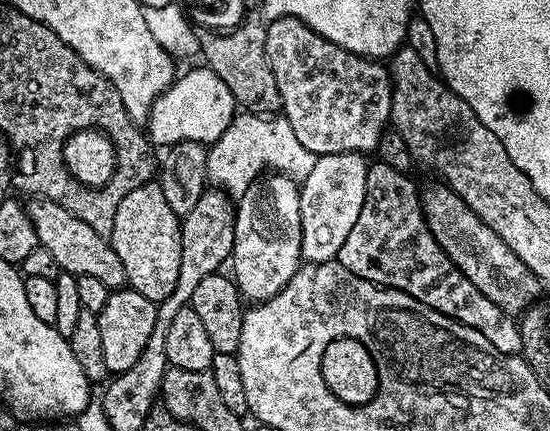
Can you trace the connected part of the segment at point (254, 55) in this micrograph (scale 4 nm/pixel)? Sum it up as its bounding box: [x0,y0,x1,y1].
[200,28,281,116]

